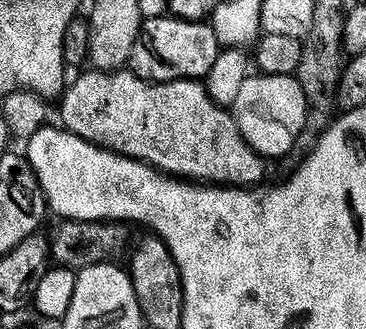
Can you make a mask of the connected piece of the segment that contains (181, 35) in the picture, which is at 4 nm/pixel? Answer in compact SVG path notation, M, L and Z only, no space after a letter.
M145 19L134 45L130 70L148 83L173 83L179 79L207 80L222 48L211 22L195 19Z

